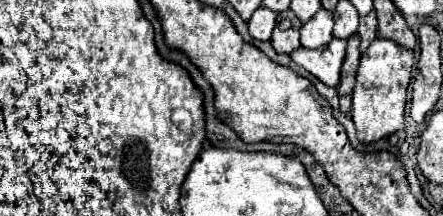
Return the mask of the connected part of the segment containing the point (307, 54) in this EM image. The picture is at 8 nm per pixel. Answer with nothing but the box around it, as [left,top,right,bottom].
[290,38,346,86]

